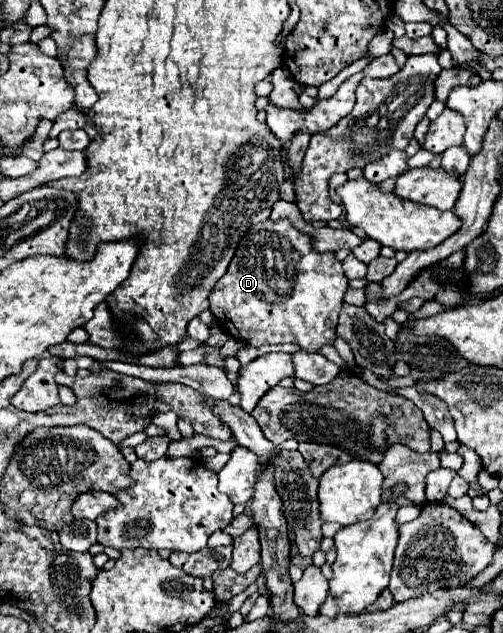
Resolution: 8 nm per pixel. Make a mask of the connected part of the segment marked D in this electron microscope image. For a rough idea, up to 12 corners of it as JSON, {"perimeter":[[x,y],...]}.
{"perimeter":[[286,219],[252,225],[210,293],[252,347],[332,345],[348,279]]}

